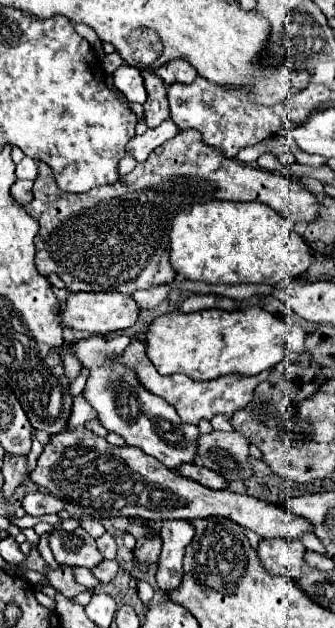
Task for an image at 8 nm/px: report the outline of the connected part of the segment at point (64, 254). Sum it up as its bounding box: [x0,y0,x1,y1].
[25,129,319,295]

